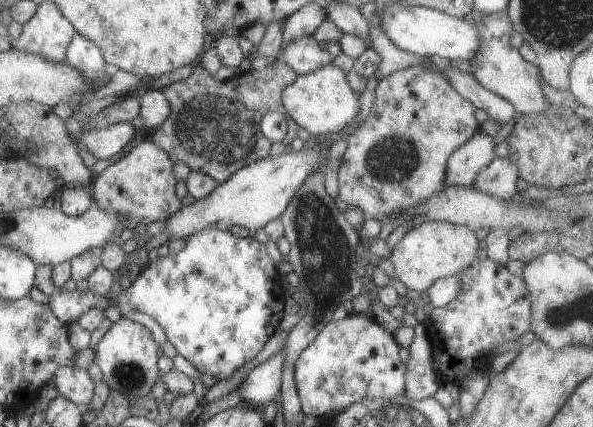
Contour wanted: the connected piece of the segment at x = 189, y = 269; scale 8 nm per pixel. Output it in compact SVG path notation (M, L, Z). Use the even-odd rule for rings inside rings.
M202 230L188 236L184 248L178 253L169 253L166 257L157 257L154 263L146 263L138 277L113 297L74 288L50 294L47 304L52 313L66 325L75 322L92 308L104 311L108 307L118 307L122 316L130 309L144 313L160 325L176 354L184 357L200 374L208 373L217 382L230 377L246 361L255 359L268 337L278 329L283 315L285 293L277 281L278 273L272 262L264 245L253 237L236 238L228 231Z

